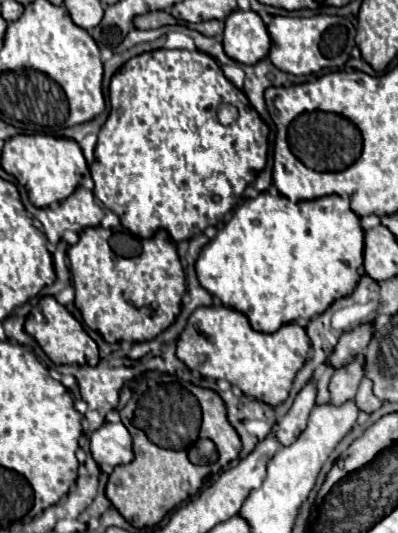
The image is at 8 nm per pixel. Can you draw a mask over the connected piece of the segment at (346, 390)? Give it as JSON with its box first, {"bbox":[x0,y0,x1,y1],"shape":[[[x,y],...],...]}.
{"bbox":[328,356,364,406],"shape":[[[358,356],[356,362],[340,368],[330,378],[328,390],[330,390],[330,404],[340,406],[348,400],[354,400],[354,394],[358,390],[360,380],[364,378],[364,358]]]}

